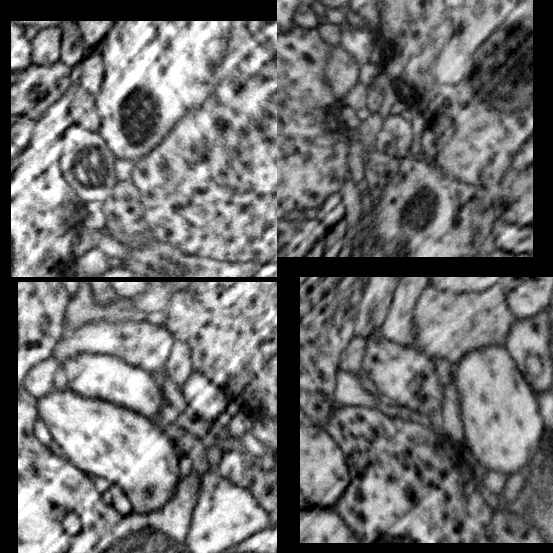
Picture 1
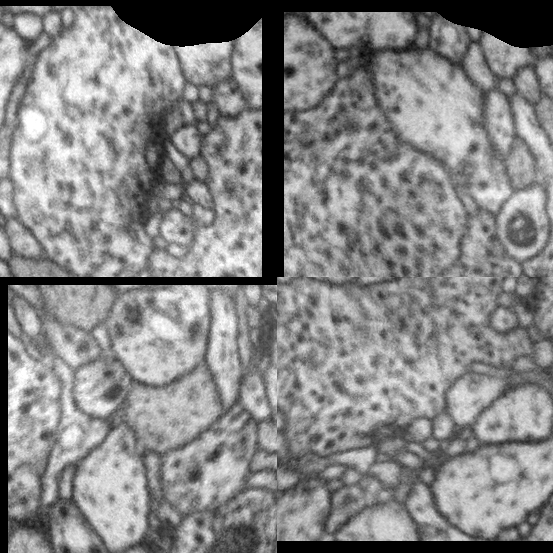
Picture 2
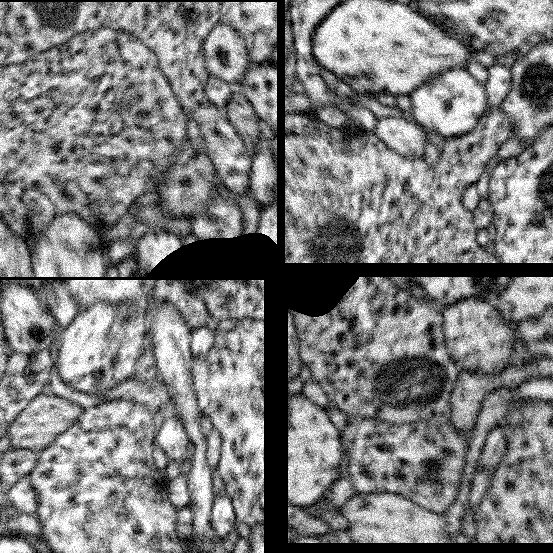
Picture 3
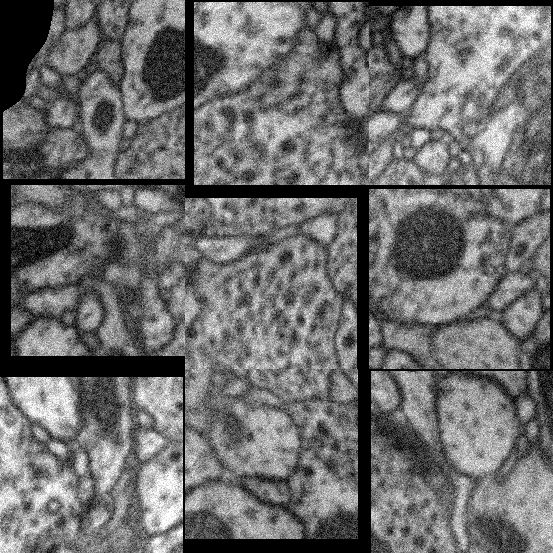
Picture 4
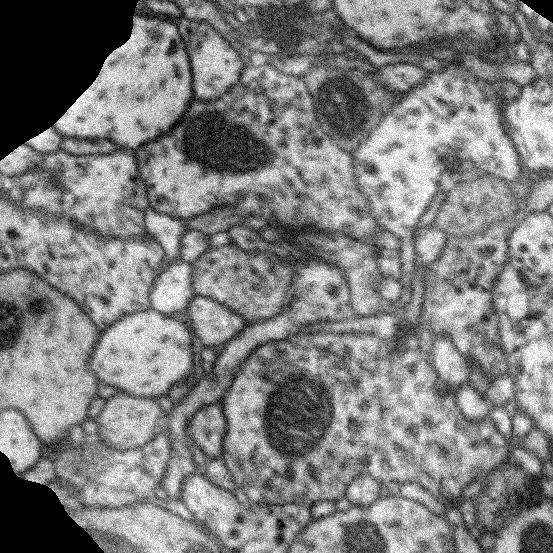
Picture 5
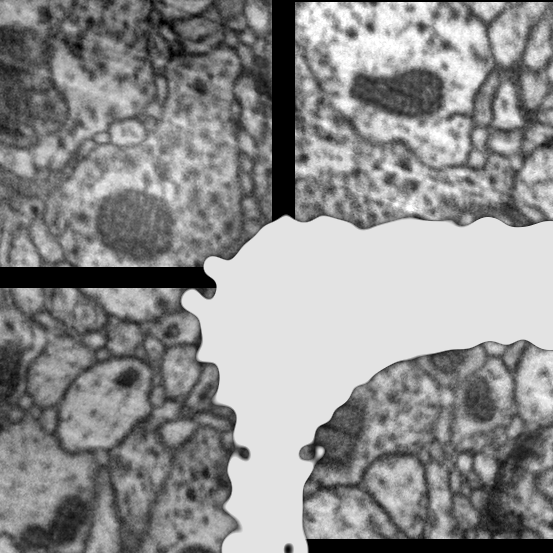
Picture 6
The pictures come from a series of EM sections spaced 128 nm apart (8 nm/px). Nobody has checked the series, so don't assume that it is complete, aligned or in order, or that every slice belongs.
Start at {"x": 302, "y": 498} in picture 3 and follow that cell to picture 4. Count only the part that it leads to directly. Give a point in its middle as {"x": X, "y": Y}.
{"x": 478, "y": 430}

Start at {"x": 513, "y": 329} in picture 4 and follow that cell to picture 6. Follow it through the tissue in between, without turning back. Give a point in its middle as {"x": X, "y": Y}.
{"x": 27, "y": 293}

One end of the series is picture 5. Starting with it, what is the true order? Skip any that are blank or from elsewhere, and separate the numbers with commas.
5, 6, 4, 1, 2, 3

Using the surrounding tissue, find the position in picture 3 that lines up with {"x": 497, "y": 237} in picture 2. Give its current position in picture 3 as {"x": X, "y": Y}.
{"x": 200, "y": 56}

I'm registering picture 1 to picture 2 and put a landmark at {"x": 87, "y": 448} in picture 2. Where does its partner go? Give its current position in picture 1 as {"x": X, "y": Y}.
{"x": 528, "y": 360}

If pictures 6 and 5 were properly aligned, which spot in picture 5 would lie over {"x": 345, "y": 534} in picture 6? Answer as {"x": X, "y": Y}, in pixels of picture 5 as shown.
{"x": 144, "y": 90}

